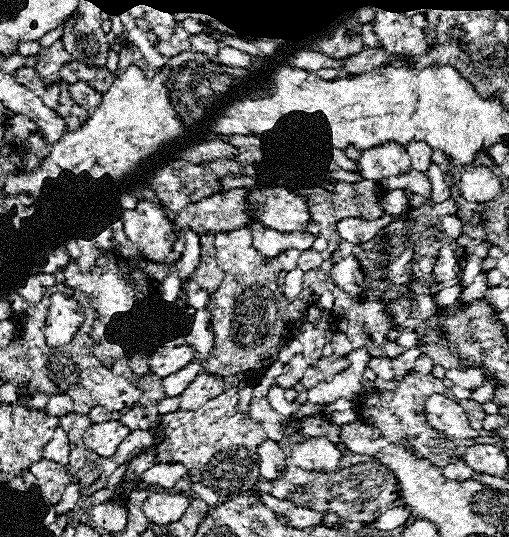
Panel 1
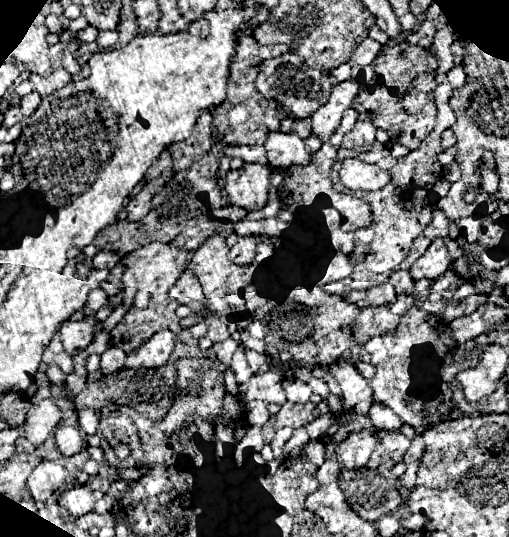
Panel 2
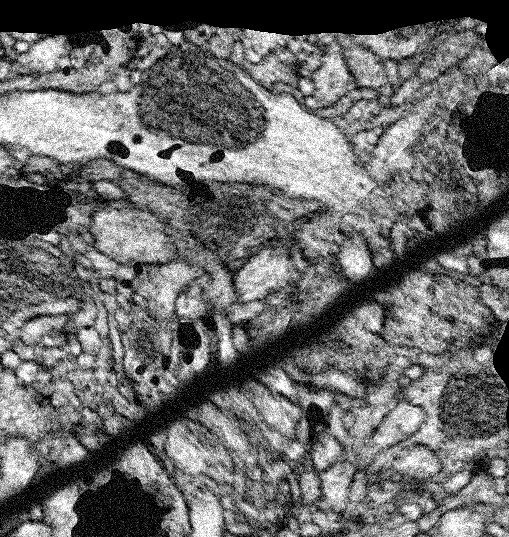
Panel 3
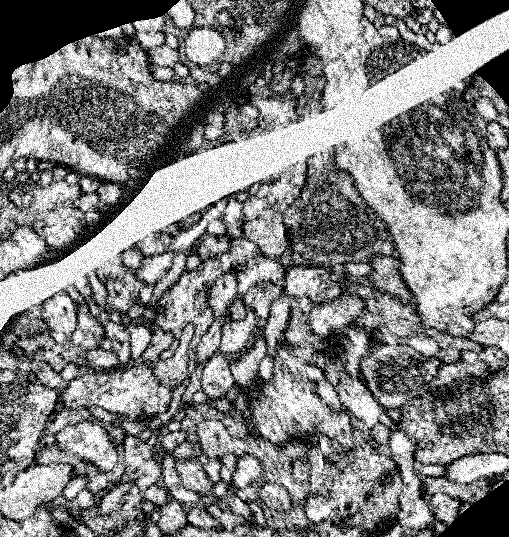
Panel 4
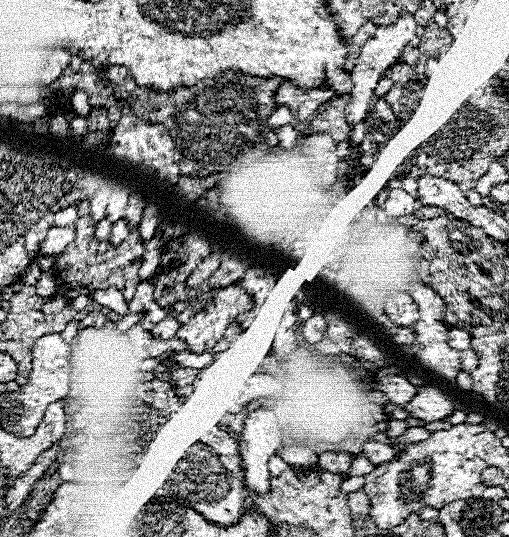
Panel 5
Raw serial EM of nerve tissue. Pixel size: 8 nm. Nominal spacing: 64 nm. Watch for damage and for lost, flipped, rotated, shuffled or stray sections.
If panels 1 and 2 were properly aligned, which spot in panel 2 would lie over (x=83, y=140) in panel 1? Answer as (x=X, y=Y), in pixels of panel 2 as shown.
(x=189, y=35)

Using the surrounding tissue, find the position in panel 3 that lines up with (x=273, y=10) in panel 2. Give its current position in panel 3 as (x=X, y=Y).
(x=467, y=204)

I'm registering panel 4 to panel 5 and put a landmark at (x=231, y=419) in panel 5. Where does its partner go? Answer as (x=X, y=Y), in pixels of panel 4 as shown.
(x=56, y=445)

